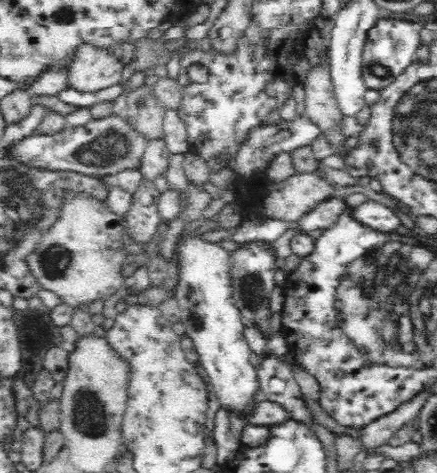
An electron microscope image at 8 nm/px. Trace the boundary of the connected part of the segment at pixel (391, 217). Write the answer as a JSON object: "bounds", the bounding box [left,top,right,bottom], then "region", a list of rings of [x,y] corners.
{"bounds":[354,196,402,233],"region":[[[373,196],[367,202],[354,208],[354,216],[364,225],[384,233],[394,232],[394,229],[402,225],[393,204],[378,200]]]}

